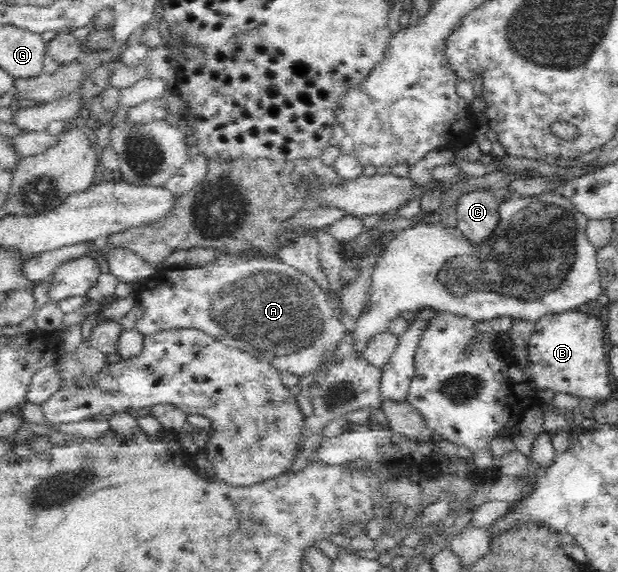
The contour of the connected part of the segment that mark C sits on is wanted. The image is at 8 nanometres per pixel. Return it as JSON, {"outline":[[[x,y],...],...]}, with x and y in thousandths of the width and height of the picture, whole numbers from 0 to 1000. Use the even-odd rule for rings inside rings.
{"outline":[[[769,330],[743,344],[738,358],[738,397],[765,430],[775,432],[796,416],[807,393],[809,355],[794,334]]]}

